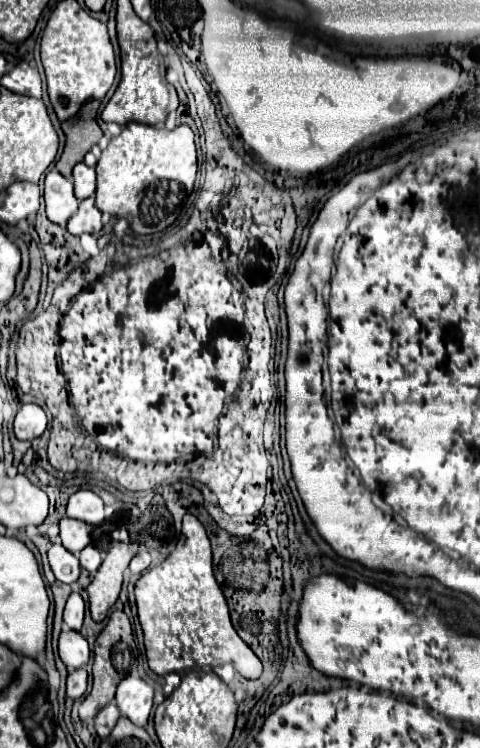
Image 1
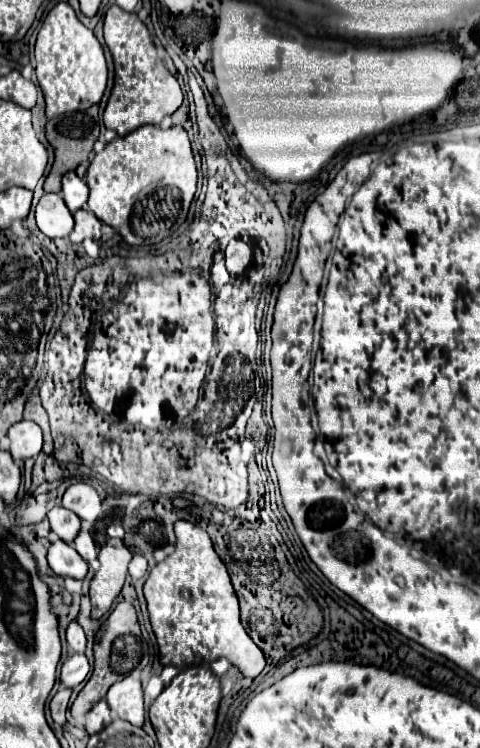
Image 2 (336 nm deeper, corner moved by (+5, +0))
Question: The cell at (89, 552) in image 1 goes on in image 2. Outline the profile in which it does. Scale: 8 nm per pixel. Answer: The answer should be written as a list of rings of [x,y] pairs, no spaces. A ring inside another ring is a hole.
[[[86,528],[80,530],[78,536],[74,538],[74,548],[76,548],[76,552],[88,562],[89,572],[83,579],[82,595],[84,595],[84,590],[86,590],[86,594],[88,594],[89,582],[92,580],[94,573],[100,565],[98,561],[98,550],[91,532],[86,530]]]

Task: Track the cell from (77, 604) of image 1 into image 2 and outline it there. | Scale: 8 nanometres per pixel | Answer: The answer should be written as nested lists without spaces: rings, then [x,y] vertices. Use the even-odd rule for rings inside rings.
[[[72,622],[66,630],[66,640],[68,640],[68,646],[74,650],[74,652],[84,652],[86,650],[86,634],[82,630],[82,626],[78,622]]]

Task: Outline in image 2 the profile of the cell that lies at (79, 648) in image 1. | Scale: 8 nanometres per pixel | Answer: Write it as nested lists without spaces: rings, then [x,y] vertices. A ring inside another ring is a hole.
[[[70,654],[66,658],[66,662],[62,664],[62,670],[60,670],[60,684],[64,688],[74,688],[78,686],[86,674],[90,672],[90,664],[86,660],[84,654]]]

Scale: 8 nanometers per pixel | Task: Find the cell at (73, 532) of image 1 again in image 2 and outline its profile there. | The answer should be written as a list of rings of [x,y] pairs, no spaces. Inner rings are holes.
[[[56,506],[48,512],[48,520],[50,520],[50,528],[68,544],[72,544],[72,540],[76,538],[76,534],[80,532],[80,520],[76,520],[76,516],[72,516],[72,512],[68,512],[62,506]]]

